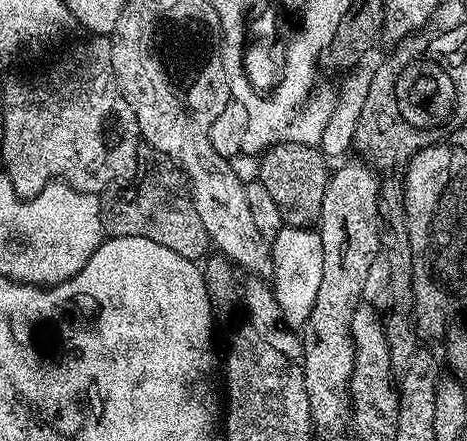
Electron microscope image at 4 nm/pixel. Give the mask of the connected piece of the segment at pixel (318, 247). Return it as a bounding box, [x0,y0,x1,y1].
[271,226,323,330]

